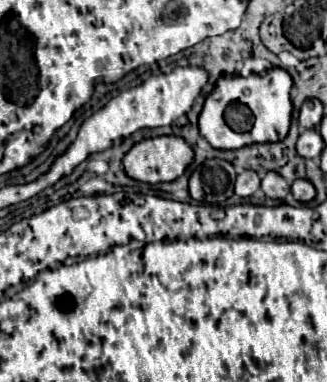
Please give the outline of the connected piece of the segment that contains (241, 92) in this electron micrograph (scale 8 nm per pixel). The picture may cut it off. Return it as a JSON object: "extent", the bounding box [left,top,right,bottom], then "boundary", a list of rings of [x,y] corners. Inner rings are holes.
{"extent":[199,67,293,149],"boundary":[[[279,67],[267,69],[265,77],[255,73],[249,77],[223,75],[213,93],[205,99],[205,107],[199,115],[201,135],[213,149],[241,149],[253,143],[275,143],[277,139],[285,139],[293,115],[291,87],[291,75]]]}

